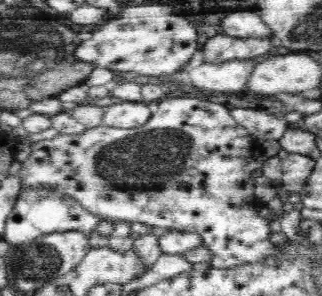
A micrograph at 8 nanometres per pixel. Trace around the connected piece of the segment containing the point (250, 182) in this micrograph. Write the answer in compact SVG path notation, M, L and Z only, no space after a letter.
M175 97L175 99L163 99L157 105L157 111L149 117L149 121L145 125L133 127L133 129L119 129L117 127L107 127L106 125L98 125L93 128L86 128L81 135L63 135L58 133L53 139L36 141L31 144L31 153L29 157L22 162L19 177L24 189L40 188L49 192L57 192L61 196L65 195L76 200L85 210L99 216L101 219L115 222L129 222L130 224L146 224L156 228L172 229L177 232L195 232L201 236L202 243L206 249L212 252L211 266L217 268L231 268L243 266L246 264L262 263L268 256L280 255L280 249L277 249L269 240L272 231L269 228L269 222L265 218L259 216L260 205L255 196L255 179L261 177L263 170L263 162L267 159L260 150L259 143L245 128L241 129L241 125L229 113L229 107L223 107L219 103L211 103L211 101L201 101L195 97Z

